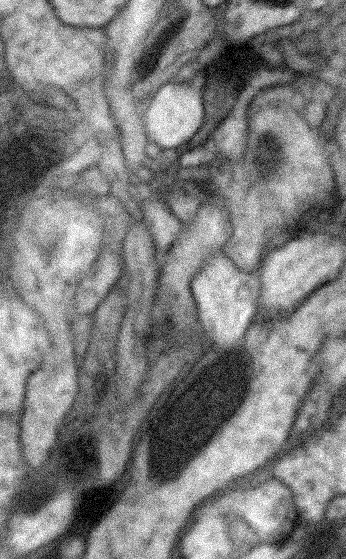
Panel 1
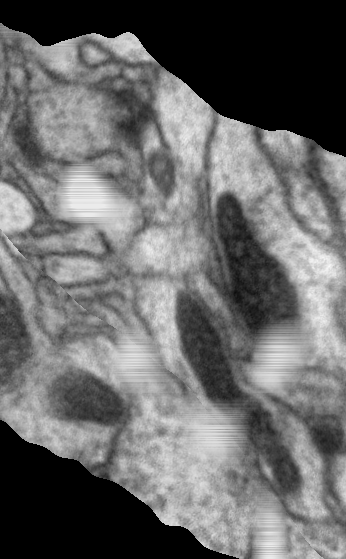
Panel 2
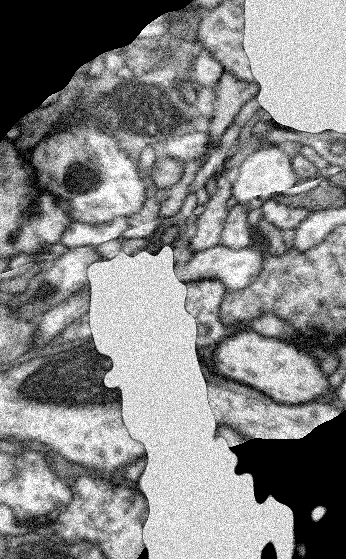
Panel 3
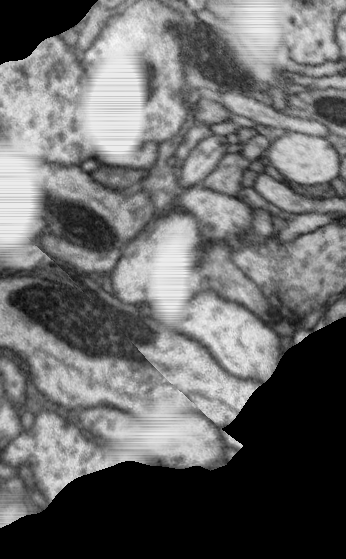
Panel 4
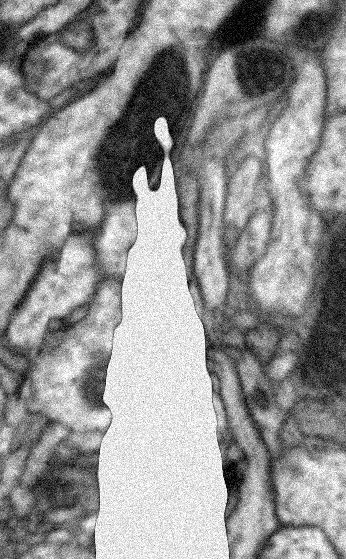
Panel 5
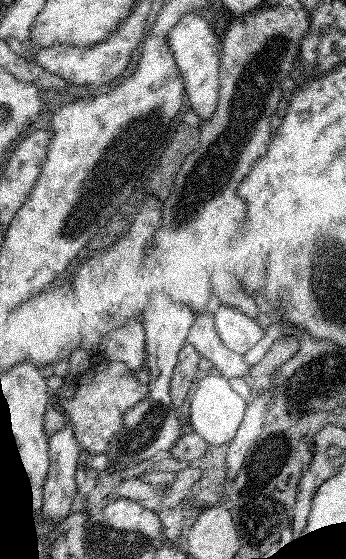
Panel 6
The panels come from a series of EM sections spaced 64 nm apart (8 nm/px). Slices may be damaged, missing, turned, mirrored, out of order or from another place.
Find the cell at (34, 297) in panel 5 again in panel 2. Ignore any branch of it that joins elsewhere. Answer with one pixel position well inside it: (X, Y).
(181, 103)

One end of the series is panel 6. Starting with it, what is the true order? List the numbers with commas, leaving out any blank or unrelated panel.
6, 2, 4, 3, 1, 5

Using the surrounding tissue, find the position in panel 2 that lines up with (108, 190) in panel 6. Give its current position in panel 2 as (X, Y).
(240, 261)

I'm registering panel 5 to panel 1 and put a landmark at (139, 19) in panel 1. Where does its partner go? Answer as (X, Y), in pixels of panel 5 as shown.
(246, 528)

